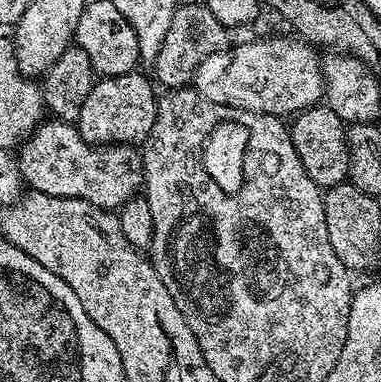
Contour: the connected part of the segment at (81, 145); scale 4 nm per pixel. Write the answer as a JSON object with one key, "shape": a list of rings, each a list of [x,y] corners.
{"shape":[[[49,119],[38,125],[29,140],[20,146],[19,164],[22,178],[28,184],[30,181],[33,184],[30,186],[36,192],[48,197],[87,199],[87,203],[95,203],[99,208],[110,211],[120,210],[121,206],[126,205],[131,198],[138,196],[145,183],[145,158],[136,144],[92,145],[90,141],[83,139],[76,124],[56,119]]]}

